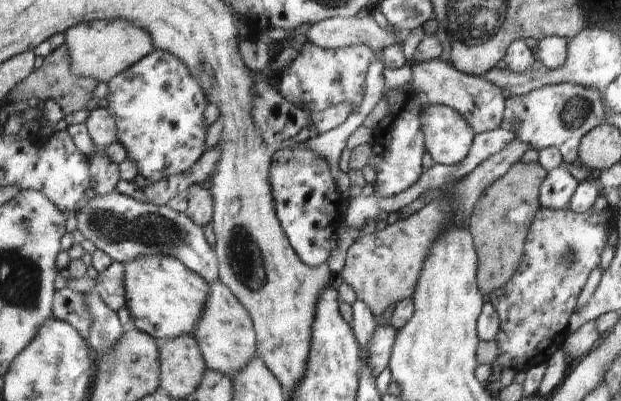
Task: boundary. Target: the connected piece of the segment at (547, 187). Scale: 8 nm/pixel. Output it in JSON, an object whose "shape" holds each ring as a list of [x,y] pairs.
{"shape":[[[564,166],[547,171],[547,177],[539,192],[542,207],[553,210],[568,209],[576,185],[578,181],[568,173],[568,169]]]}

